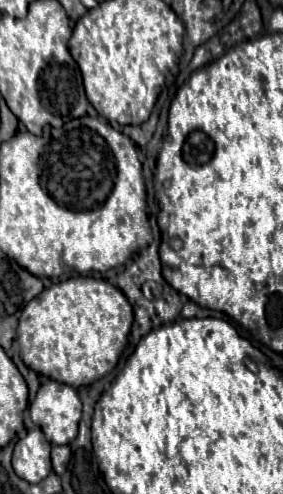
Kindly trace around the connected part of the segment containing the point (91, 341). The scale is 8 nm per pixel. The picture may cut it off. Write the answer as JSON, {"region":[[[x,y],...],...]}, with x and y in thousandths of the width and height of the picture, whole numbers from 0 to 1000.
{"region":[[[322,559],[244,563],[124,599],[67,644],[60,692],[74,729],[110,749],[244,781],[307,781],[392,753],[452,692],[470,623],[442,595]]]}

